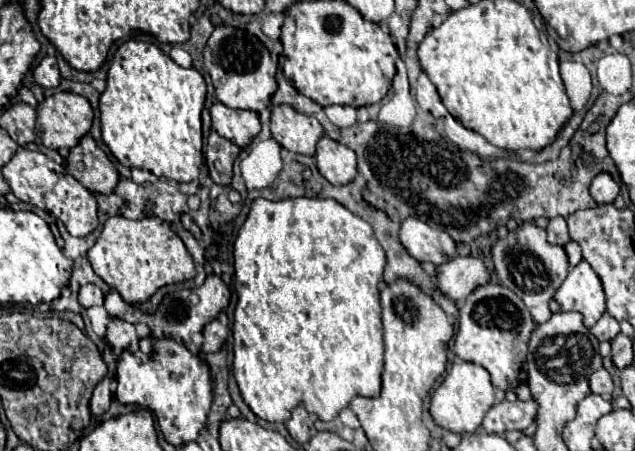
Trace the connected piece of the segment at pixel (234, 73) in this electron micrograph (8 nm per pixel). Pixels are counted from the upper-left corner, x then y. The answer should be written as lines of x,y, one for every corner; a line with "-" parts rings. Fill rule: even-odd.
218,25
204,49
204,69
212,77
216,97
230,109
250,109
256,113
266,109
278,89
274,79
277,68
277,63
272,60
262,41
256,35
236,27

